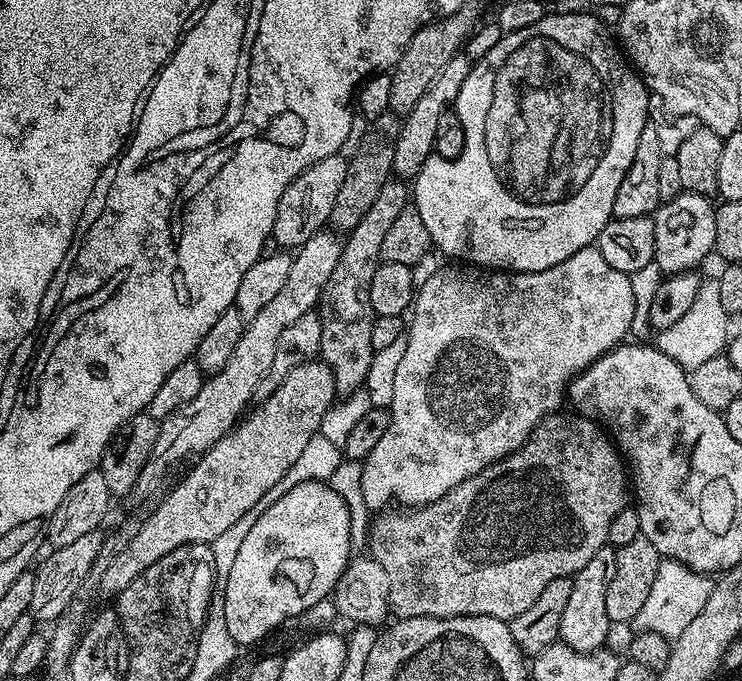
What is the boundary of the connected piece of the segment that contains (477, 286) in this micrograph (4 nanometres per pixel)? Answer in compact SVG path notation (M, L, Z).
M589 246L570 254L566 262L550 266L550 270L537 272L506 272L503 270L485 270L479 266L445 266L430 282L419 285L410 312L410 323L406 328L408 341L406 354L398 366L398 375L394 378L394 398L392 399L392 421L382 434L378 446L368 451L368 457L362 461L361 490L365 504L370 510L384 510L387 504L404 504L409 509L429 504L442 498L454 486L466 482L474 474L486 470L491 464L497 464L504 456L516 452L527 442L532 431L537 428L545 416L555 413L560 403L565 403L566 389L575 376L585 372L599 356L604 356L625 339L636 320L636 299L629 273L614 270L606 258L602 258L599 247Z

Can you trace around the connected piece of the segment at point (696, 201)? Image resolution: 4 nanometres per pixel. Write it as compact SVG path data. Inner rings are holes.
M681 192L673 200L661 203L654 213L656 229L654 230L654 261L661 273L690 272L699 269L700 263L709 255L713 255L716 243L714 242L714 218L716 208L709 197L693 192Z

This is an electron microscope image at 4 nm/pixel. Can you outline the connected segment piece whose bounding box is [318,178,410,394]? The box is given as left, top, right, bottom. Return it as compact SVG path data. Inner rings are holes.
M393 178L386 182L386 186L382 186L378 199L370 205L370 210L366 210L366 215L362 218L362 222L358 222L358 226L354 226L343 241L340 249L340 257L338 258L338 266L334 266L334 274L330 274L330 282L326 282L324 292L320 296L318 311L320 321L322 322L322 346L320 347L319 359L323 363L330 366L330 370L334 374L334 382L336 383L337 393L351 394L361 391L364 387L364 379L370 370L370 362L372 361L372 343L370 342L370 330L374 330L374 322L376 316L370 306L370 282L374 282L374 270L378 270L380 265L380 251L382 250L382 238L386 238L390 226L398 218L398 214L402 214L402 210L409 207L410 204L410 188L408 188L403 179Z

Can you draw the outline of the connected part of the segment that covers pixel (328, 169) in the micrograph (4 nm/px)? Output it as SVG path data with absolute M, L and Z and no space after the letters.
M337 154L330 158L322 158L314 162L302 174L282 190L282 198L278 198L278 214L274 214L272 236L278 238L281 249L295 250L321 231L331 221L334 202L338 199L338 189L346 179L348 161Z

